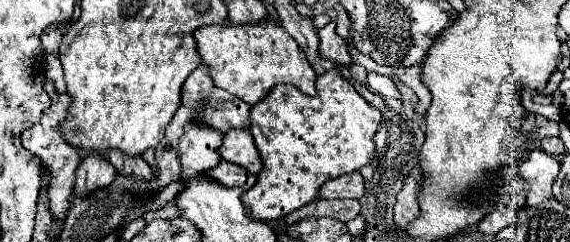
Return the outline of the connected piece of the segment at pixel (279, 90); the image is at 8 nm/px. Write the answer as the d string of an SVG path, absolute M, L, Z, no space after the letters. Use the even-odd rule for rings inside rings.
M338 69L326 71L318 77L318 93L314 97L304 95L298 87L292 85L276 85L272 91L252 107L250 113L250 133L254 137L256 149L262 157L262 171L258 173L258 181L250 191L244 191L242 201L250 209L248 215L258 221L270 221L286 217L288 213L308 205L316 199L318 189L324 181L336 179L344 173L356 171L370 163L374 153L374 133L380 127L382 111L372 107L358 91L356 87L342 77Z

